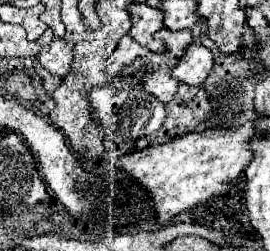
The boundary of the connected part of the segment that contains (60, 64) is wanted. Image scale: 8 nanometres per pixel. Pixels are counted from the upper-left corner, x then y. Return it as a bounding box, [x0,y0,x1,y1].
[38,38,72,78]

